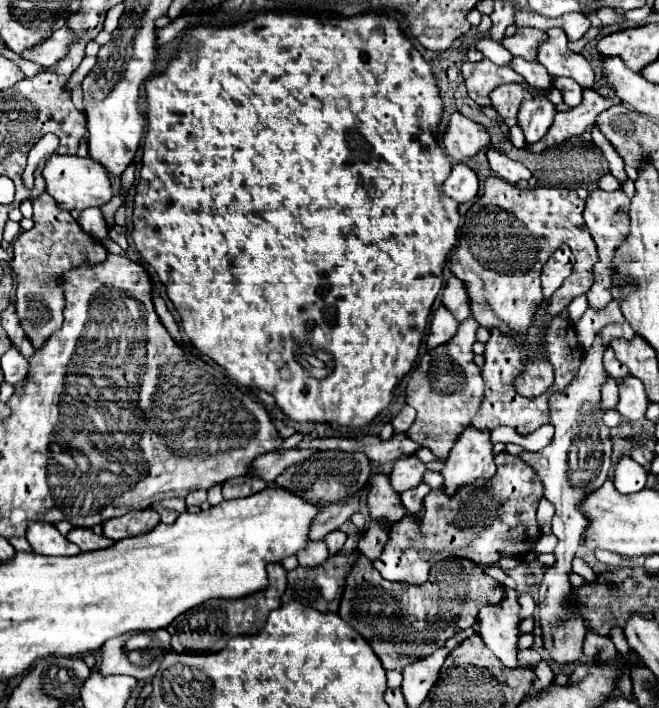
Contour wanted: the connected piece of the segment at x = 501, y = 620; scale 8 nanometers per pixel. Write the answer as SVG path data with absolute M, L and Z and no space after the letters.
M506 588L504 598L498 604L484 604L478 612L478 622L480 622L480 636L486 642L486 646L502 660L504 666L514 668L518 664L518 638L520 638L518 592L514 588Z

